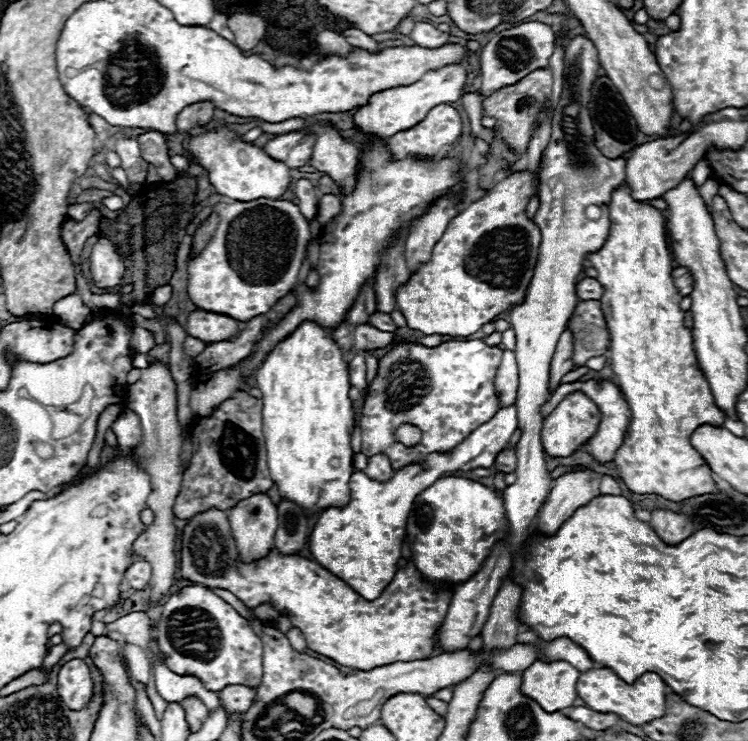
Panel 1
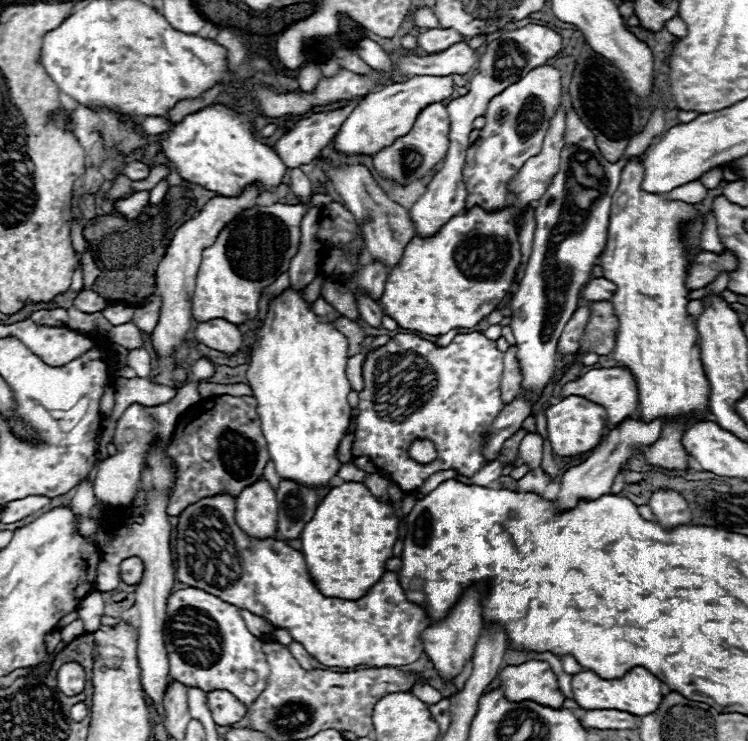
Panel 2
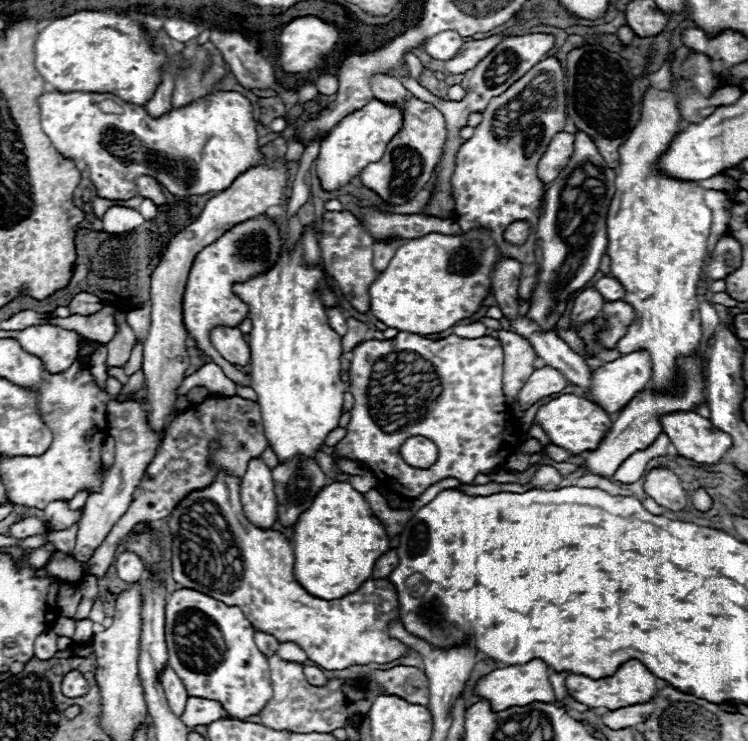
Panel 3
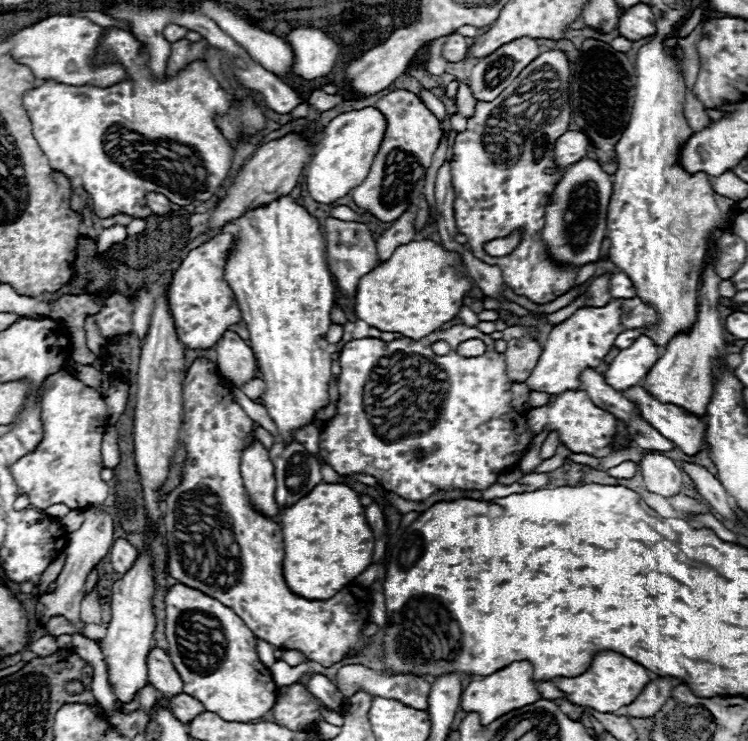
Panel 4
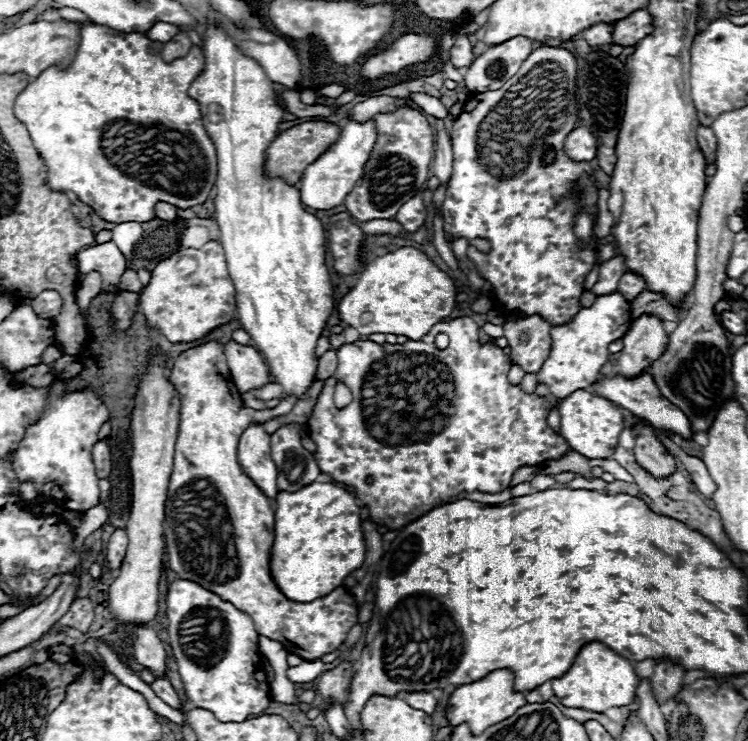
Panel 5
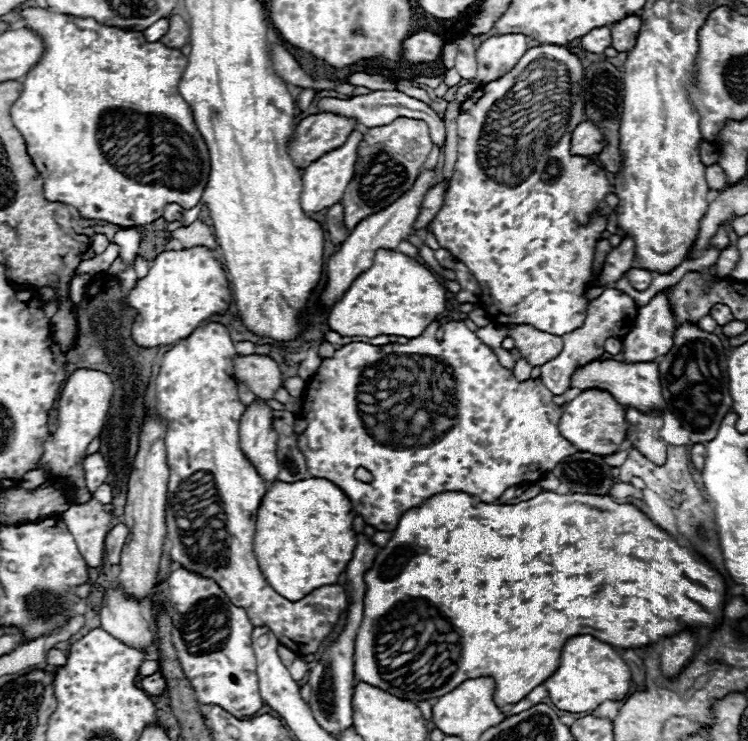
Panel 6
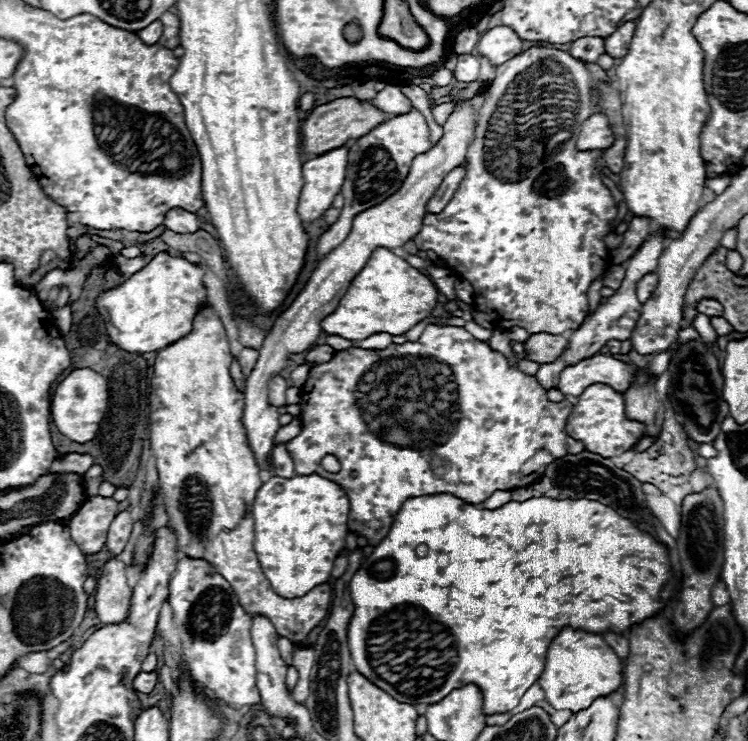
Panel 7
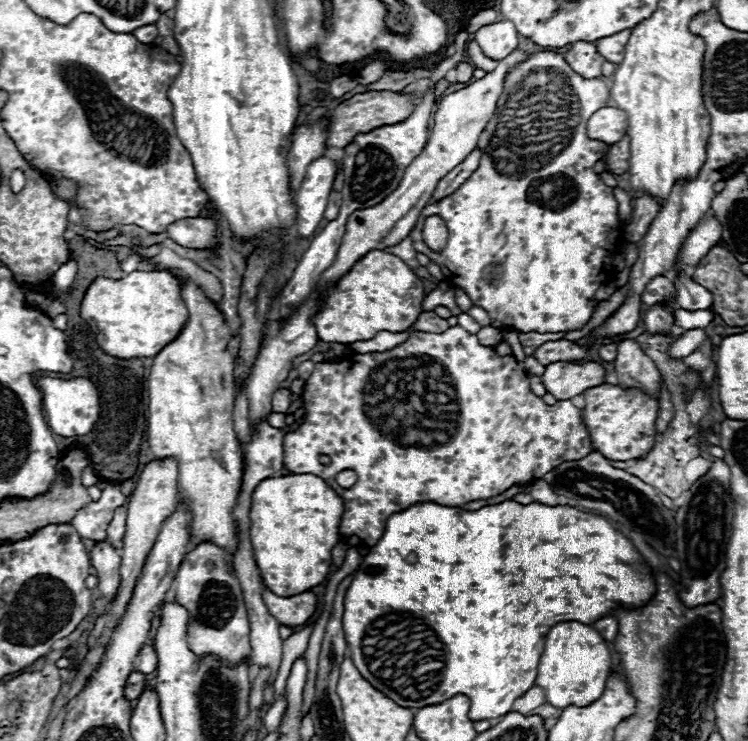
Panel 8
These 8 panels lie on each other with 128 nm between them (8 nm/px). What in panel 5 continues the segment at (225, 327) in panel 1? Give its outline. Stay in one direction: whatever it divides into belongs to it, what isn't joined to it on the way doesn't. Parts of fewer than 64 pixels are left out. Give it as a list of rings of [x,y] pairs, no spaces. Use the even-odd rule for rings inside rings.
[[[230,340],[224,344],[224,354],[232,380],[240,392],[260,388],[272,380],[268,366],[256,348]]]

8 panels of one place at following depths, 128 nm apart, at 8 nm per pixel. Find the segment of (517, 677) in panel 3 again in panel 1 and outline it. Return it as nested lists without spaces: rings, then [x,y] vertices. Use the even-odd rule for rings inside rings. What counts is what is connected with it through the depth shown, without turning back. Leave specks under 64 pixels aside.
[[[536,662],[524,670],[522,692],[532,696],[546,712],[570,708],[578,698],[576,682],[580,670],[568,662]]]

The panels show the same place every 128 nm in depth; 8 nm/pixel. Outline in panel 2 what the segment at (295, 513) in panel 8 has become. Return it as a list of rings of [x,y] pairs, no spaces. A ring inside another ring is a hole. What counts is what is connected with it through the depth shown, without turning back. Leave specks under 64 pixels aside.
[[[344,482],[342,486],[334,486],[300,534],[302,554],[320,592],[324,596],[348,600],[362,598],[376,582],[380,582],[386,572],[386,560],[392,558],[396,538],[398,516],[394,504],[372,496],[364,482]]]

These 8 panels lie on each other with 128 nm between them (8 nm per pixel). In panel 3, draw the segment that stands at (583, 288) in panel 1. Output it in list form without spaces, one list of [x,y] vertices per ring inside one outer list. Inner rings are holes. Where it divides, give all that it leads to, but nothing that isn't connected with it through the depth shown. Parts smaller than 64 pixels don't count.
[[[604,276],[600,278],[594,288],[608,300],[608,302],[614,302],[614,300],[622,300],[624,298],[624,288],[622,284],[616,280],[616,278],[610,278],[610,276]]]

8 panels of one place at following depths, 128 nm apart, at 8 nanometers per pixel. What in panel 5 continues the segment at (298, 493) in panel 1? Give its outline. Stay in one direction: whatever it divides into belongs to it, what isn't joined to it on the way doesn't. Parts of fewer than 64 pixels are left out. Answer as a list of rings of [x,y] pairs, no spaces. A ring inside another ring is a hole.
[[[208,22],[208,30],[204,34],[204,58],[206,58],[206,66],[204,66],[204,74],[198,76],[188,94],[198,100],[200,104],[200,110],[202,110],[202,120],[204,120],[204,128],[208,132],[208,136],[212,138],[214,146],[216,146],[216,154],[218,154],[218,180],[216,180],[216,196],[214,196],[214,206],[216,206],[216,212],[214,212],[214,218],[218,222],[218,228],[220,228],[220,244],[222,244],[222,250],[224,250],[224,258],[226,258],[226,268],[228,268],[228,274],[234,282],[234,288],[236,288],[236,308],[238,308],[238,322],[242,324],[242,328],[252,336],[258,352],[264,356],[266,360],[266,366],[270,370],[270,376],[274,378],[276,384],[282,386],[284,390],[284,396],[290,396],[294,394],[296,398],[300,398],[302,394],[306,394],[306,390],[314,384],[316,380],[316,370],[318,370],[318,356],[316,356],[316,342],[318,338],[322,336],[322,332],[326,330],[326,322],[328,322],[328,316],[332,314],[334,310],[334,290],[332,290],[332,282],[330,282],[330,272],[326,268],[326,230],[322,226],[322,222],[304,210],[304,204],[300,200],[300,192],[296,186],[288,186],[284,184],[280,178],[276,180],[266,180],[262,176],[262,162],[264,162],[264,152],[268,148],[268,144],[276,138],[276,130],[278,130],[278,124],[284,116],[284,110],[280,106],[280,102],[276,100],[276,94],[274,94],[274,84],[268,80],[268,76],[264,74],[264,70],[260,68],[260,64],[256,64],[256,60],[244,56],[230,40],[228,36],[224,34],[224,30],[216,28],[212,22]]]

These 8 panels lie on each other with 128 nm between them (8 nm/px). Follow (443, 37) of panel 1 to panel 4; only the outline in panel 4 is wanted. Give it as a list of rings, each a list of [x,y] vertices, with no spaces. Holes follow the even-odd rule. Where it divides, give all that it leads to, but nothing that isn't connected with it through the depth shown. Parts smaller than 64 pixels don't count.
[[[450,34],[444,48],[442,48],[442,56],[448,60],[448,62],[460,62],[464,60],[464,52],[468,50],[468,44],[466,44],[466,38],[460,36],[460,34]]]

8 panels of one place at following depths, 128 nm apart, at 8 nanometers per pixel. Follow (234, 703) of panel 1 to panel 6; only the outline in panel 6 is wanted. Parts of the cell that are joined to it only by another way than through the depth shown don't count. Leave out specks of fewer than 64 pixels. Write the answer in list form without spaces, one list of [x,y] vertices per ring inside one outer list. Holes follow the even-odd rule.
[[[156,672],[156,674],[152,674],[152,676],[142,678],[142,688],[144,688],[144,692],[148,692],[150,696],[160,696],[160,694],[164,694],[164,690],[166,690],[166,680],[164,680],[164,676],[162,676],[160,672]]]

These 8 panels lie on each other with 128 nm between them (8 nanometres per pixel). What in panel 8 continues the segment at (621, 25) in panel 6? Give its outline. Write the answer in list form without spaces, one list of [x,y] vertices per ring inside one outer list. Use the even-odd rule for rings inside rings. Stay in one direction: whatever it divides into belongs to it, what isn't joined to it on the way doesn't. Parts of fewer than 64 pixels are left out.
[[[630,28],[628,30],[622,30],[618,34],[612,34],[608,38],[600,38],[596,40],[596,48],[598,52],[608,60],[608,62],[614,62],[618,64],[622,58],[624,58],[624,46],[630,38]]]

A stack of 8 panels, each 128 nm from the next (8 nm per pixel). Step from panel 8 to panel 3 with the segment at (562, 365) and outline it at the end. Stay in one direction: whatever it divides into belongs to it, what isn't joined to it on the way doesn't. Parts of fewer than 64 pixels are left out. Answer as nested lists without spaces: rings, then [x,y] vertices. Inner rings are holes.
[[[672,412],[660,418],[664,432],[680,456],[712,466],[732,448],[732,438],[696,412]]]

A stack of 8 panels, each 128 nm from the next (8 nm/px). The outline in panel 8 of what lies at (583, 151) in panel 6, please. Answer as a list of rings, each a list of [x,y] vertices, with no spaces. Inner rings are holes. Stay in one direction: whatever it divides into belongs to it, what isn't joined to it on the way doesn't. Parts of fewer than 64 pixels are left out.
[[[600,108],[598,112],[592,114],[588,120],[588,138],[600,140],[606,144],[616,144],[624,134],[626,134],[628,122],[626,122],[626,112],[620,108]]]

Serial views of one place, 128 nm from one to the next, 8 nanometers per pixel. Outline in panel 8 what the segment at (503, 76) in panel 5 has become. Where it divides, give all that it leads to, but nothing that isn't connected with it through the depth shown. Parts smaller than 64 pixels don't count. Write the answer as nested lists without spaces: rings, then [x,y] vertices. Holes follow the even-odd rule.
[[[512,22],[488,24],[476,32],[474,40],[492,60],[502,60],[518,48],[518,32]]]

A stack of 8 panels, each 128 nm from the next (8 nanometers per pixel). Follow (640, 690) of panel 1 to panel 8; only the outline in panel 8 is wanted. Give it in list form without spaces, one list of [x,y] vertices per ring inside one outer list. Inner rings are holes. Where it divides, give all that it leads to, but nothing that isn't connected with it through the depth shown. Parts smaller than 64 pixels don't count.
[[[560,622],[546,636],[536,686],[544,688],[546,702],[552,704],[554,708],[560,710],[568,706],[582,708],[602,696],[610,674],[612,674],[612,656],[604,638],[592,626],[580,622]]]

